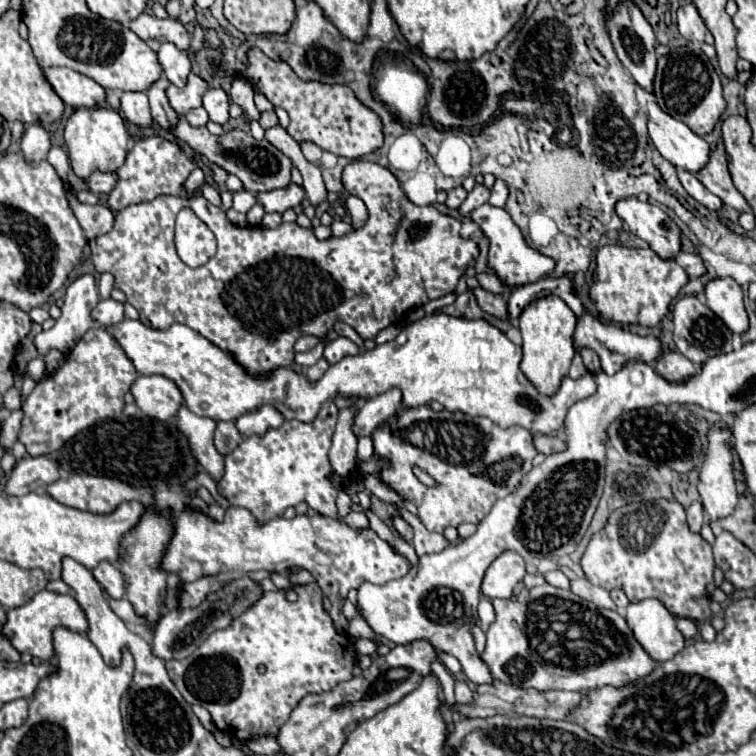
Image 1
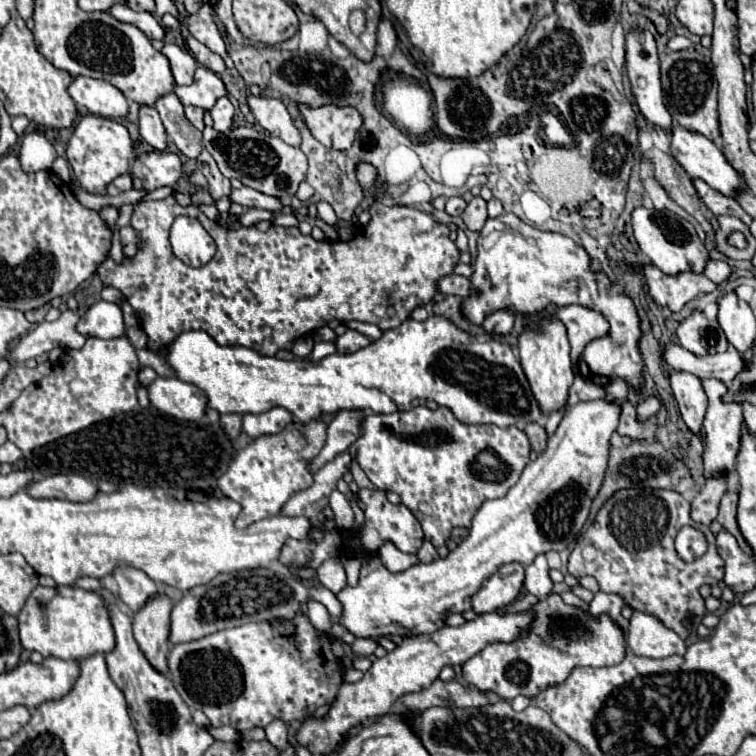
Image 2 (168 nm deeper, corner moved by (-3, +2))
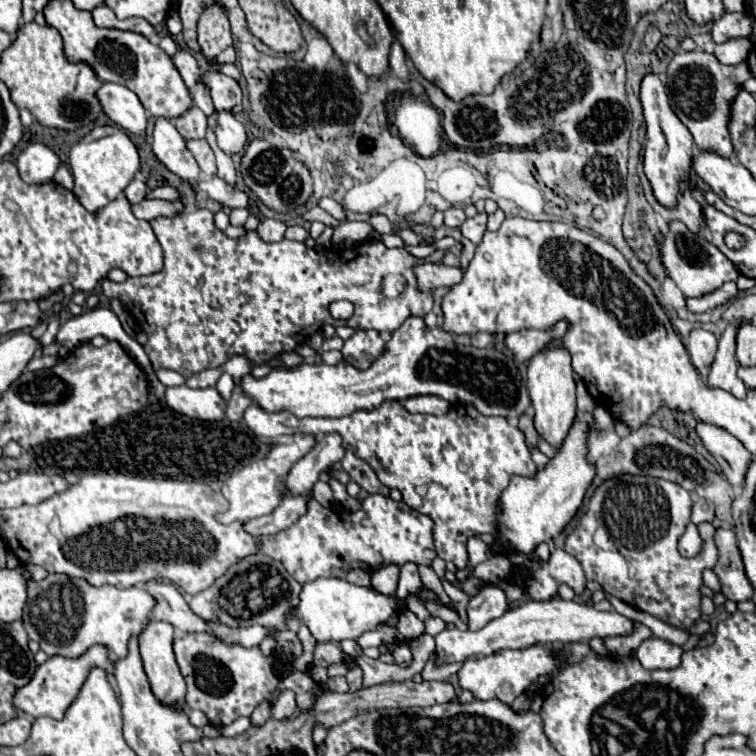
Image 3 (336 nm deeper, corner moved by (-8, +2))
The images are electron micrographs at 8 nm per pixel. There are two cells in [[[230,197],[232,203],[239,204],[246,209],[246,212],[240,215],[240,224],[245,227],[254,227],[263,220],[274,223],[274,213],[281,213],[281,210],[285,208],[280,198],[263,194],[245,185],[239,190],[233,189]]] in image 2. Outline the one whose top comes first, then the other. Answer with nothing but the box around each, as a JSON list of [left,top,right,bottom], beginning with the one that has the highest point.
[[231,185,285,213],[240,208,274,227]]

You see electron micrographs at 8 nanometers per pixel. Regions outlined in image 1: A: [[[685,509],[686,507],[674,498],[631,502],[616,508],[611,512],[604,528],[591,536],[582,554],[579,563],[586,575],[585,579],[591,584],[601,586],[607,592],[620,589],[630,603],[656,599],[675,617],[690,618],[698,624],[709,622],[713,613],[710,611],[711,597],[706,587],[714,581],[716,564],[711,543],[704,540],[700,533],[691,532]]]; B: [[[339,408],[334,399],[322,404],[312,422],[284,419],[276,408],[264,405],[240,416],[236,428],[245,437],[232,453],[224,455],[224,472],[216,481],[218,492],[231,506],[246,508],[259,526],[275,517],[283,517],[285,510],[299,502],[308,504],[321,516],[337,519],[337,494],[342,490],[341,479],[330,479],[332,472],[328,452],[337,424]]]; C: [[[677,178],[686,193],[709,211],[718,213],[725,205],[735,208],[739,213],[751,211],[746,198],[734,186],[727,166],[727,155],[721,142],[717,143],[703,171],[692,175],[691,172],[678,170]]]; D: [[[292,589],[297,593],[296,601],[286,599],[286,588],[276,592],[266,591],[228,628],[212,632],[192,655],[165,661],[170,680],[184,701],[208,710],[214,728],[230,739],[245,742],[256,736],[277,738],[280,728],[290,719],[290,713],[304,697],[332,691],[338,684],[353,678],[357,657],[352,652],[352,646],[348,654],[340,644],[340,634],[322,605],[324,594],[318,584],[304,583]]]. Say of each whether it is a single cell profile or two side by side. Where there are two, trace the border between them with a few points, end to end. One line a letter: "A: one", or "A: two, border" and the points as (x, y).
A: one
B: two, border (285, 419), (278, 427), (269, 428), (260, 435), (255, 434), (245, 437)
C: two, border (697, 175), (710, 190), (725, 204)
D: one

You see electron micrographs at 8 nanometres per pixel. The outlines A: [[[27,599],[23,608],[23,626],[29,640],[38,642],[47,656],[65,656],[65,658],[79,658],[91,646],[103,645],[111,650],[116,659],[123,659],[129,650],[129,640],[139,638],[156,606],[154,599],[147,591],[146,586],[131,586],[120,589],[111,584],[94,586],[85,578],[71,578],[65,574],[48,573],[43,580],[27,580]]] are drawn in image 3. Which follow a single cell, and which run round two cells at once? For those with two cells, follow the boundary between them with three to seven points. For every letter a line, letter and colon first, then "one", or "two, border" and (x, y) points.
A: one

